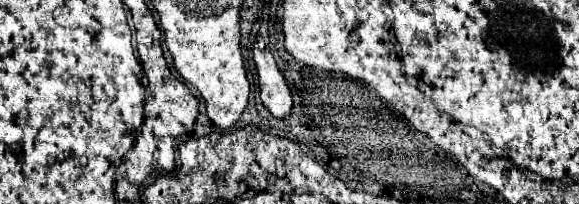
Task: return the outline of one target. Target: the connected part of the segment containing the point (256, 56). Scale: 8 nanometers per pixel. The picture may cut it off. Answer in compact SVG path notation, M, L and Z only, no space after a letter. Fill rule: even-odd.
M259 45L253 47L253 61L257 65L261 101L273 117L285 119L291 115L291 109L293 109L291 87L287 85L287 79L279 71L271 51L269 49L257 51L257 49L259 49Z

